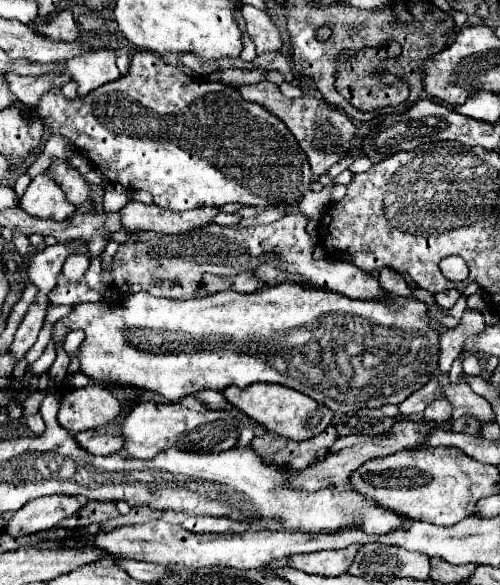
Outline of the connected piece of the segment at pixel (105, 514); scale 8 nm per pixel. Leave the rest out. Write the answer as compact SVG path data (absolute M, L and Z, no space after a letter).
M87 501L87 505L77 511L75 515L63 519L61 527L65 529L81 529L81 527L89 527L93 523L103 523L111 517L117 517L119 511L115 507L115 503L107 503L107 501Z

